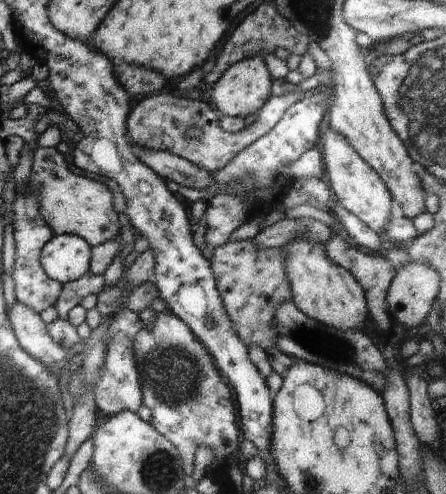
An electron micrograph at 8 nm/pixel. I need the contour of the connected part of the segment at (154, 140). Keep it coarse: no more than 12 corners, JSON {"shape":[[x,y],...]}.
{"shape":[[304,92],[271,97],[240,132],[207,101],[148,95],[126,124],[135,145],[215,175],[270,132]]}

